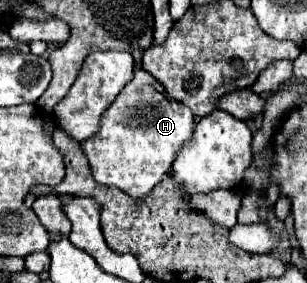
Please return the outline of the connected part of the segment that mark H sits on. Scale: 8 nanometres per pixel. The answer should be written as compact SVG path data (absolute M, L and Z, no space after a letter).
M136 68L132 82L124 86L124 90L116 96L116 100L110 104L110 108L102 114L102 126L92 140L82 142L84 154L90 160L92 176L102 186L114 186L126 192L132 198L144 198L150 194L150 190L170 172L172 162L176 158L176 152L180 146L190 140L194 134L194 116L190 108L184 108L184 104L168 98L162 84L152 78L146 70Z

